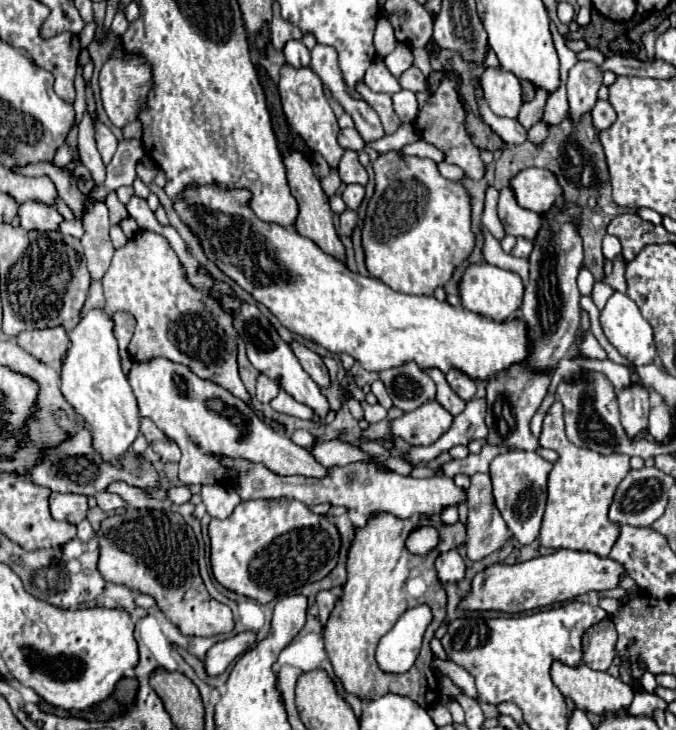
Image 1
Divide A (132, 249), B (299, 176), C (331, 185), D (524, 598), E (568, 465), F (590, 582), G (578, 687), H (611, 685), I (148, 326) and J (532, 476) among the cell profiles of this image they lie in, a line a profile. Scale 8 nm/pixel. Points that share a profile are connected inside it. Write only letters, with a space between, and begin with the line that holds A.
A I
B
C
D F
E
G H
J

